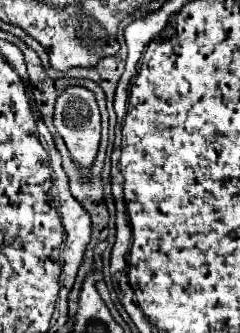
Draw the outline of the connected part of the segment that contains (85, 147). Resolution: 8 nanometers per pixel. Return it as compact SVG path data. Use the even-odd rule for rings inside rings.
M69 86L59 96L59 100L55 104L55 128L61 134L61 138L65 140L69 154L71 154L71 160L79 166L81 178L87 180L89 172L91 172L89 168L95 162L99 140L101 140L101 112L99 112L99 106L95 102L93 92L83 86Z

